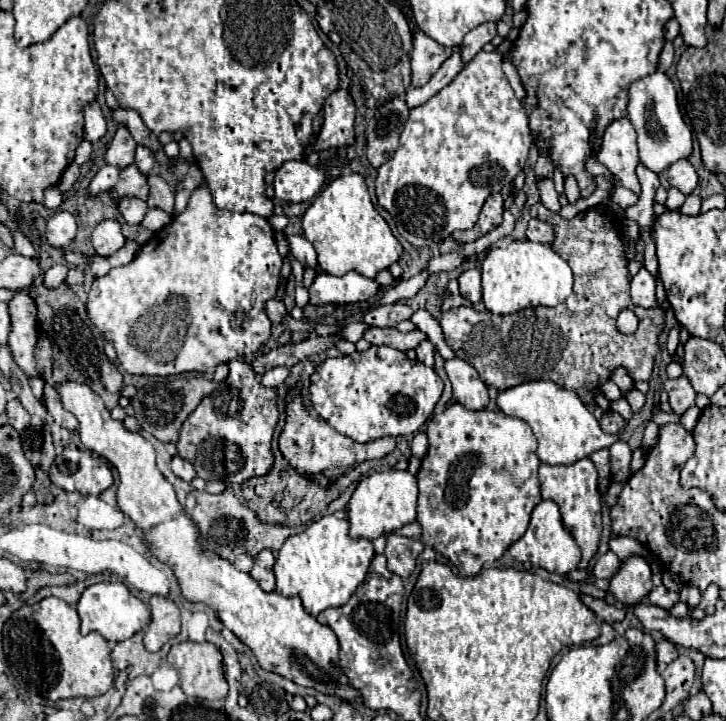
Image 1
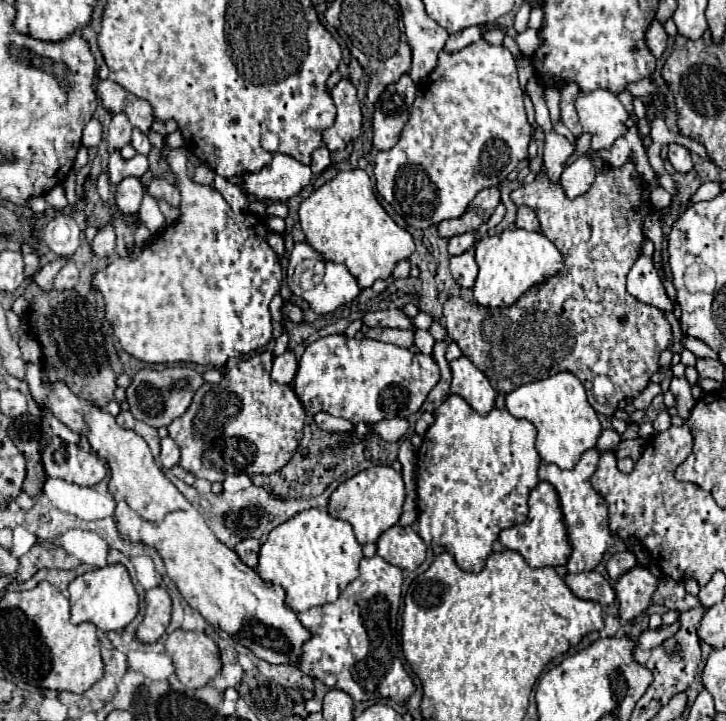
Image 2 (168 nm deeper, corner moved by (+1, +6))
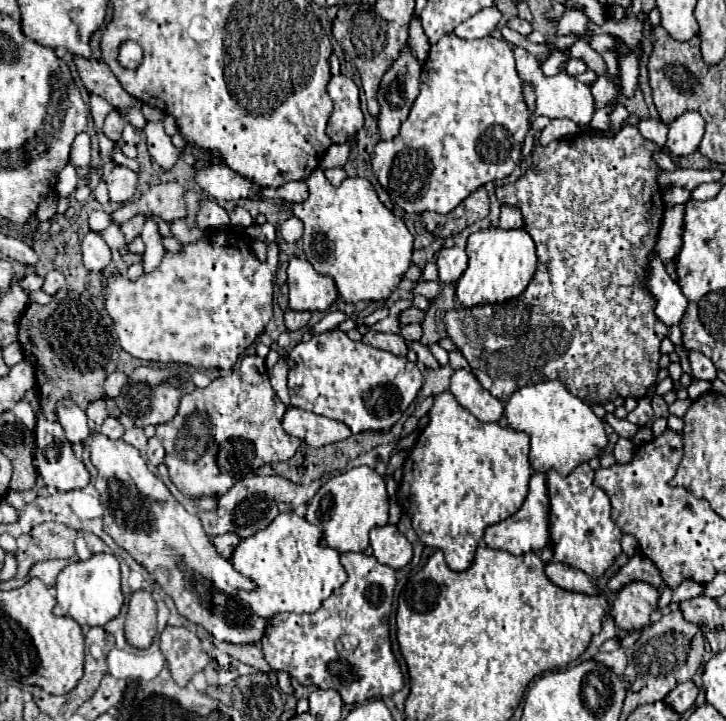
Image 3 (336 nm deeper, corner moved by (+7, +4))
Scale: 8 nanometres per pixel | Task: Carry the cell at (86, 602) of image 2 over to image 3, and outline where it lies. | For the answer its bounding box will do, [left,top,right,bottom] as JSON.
[54,554,124,626]

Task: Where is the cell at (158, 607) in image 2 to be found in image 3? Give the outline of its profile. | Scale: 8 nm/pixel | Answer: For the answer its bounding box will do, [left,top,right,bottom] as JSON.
[126,590,156,648]

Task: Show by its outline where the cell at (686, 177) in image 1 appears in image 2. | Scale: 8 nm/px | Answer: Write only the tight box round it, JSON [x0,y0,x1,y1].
[668,144,692,172]

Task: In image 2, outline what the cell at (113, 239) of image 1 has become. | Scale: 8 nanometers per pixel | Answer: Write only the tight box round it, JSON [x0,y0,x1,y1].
[92,226,116,256]

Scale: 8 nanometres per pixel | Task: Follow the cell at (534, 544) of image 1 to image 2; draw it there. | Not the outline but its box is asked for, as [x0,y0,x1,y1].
[498,482,570,568]

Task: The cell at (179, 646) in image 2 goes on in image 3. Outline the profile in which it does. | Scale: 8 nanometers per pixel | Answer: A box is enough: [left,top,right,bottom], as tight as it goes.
[160,626,210,686]

